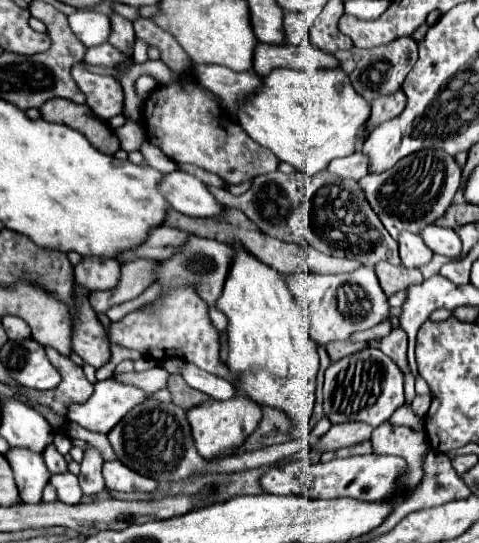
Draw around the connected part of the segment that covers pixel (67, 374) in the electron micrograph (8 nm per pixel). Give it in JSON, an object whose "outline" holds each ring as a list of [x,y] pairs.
{"outline":[[[47,348],[47,356],[50,362],[59,366],[61,372],[61,384],[53,390],[23,390],[29,400],[35,400],[39,404],[51,406],[55,412],[65,416],[67,404],[71,402],[85,402],[93,394],[93,384],[85,378],[85,372],[81,366],[77,366],[69,356],[63,356],[55,352],[53,348]]]}

